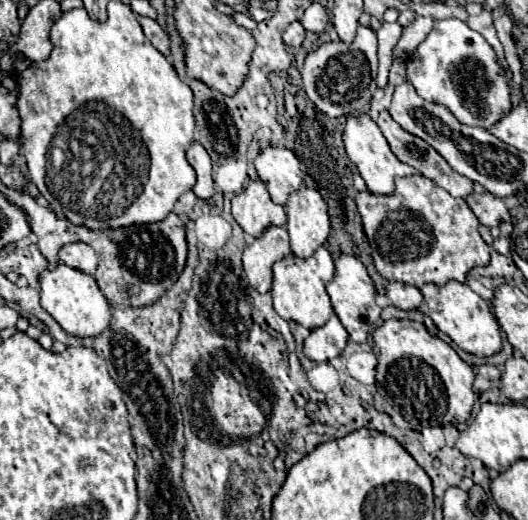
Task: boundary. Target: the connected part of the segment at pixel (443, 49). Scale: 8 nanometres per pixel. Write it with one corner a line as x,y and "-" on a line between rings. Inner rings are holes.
460,19
434,23
428,37
410,55
406,79
420,97
444,105
462,125
490,129
512,109
510,79
500,71
494,49
478,31

